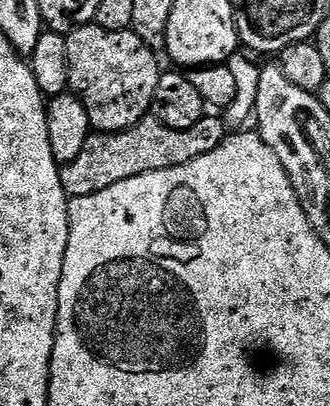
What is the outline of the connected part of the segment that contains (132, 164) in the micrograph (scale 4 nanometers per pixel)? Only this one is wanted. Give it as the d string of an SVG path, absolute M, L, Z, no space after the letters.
M148 114L132 128L120 132L92 131L81 154L77 154L73 162L62 165L59 173L61 186L68 197L84 196L97 190L109 190L109 186L137 178L137 174L185 166L185 162L201 158L201 154L209 154L209 150L217 150L217 146L221 146L221 142L229 135L226 123L220 117L218 120L211 115L215 114L205 114L201 122L197 122L197 126L189 126L189 130L173 130L156 120L154 115Z

